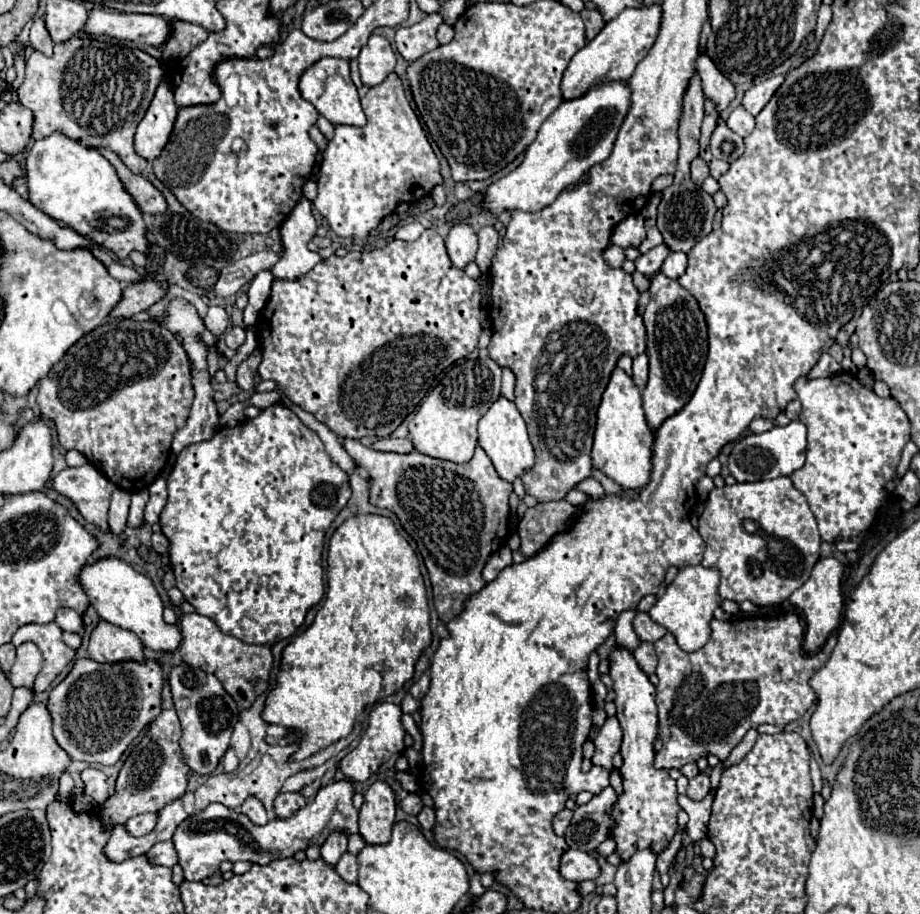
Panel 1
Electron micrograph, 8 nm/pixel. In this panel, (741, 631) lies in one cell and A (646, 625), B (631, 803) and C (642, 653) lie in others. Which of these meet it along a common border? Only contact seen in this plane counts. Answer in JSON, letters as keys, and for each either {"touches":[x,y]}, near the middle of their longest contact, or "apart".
{"A":{"touches":[659,638]},"B":{"touches":[657,711]},"C":{"touches":[656,656]}}

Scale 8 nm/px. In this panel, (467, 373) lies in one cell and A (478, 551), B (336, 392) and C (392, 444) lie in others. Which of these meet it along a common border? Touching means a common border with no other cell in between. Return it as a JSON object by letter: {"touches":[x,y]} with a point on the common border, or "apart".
{"A":{"touches":[447,460]},"B":{"touches":[420,401]},"C":{"touches":[411,443]}}

